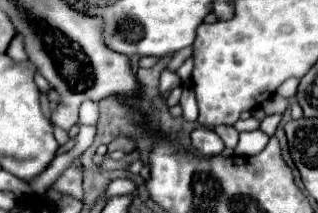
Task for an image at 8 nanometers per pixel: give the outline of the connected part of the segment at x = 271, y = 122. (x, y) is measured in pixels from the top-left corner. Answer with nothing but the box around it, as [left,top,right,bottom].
[260,114,282,136]

